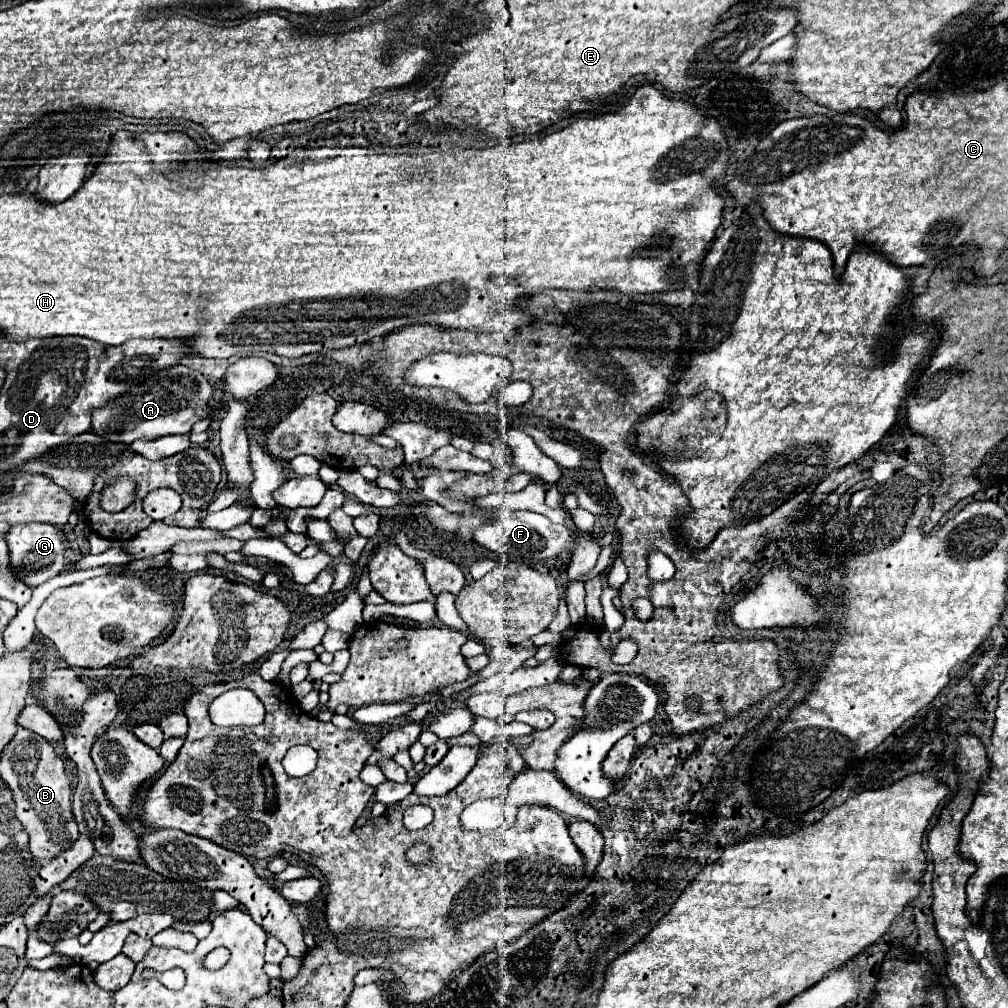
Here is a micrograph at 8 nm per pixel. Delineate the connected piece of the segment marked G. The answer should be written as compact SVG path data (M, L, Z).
M48 523L16 525L6 533L6 541L8 541L8 549L10 549L10 563L16 571L16 575L20 575L20 579L26 581L30 587L36 587L44 581L60 575L66 569L78 569L78 563L72 563L66 557L66 549L70 547L68 535L66 535L66 531L58 529L56 525L48 525Z

